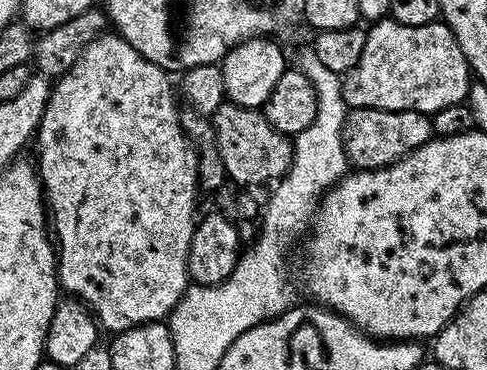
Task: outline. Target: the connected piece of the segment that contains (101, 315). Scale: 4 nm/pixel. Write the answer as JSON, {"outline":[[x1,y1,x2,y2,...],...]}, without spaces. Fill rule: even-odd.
{"outline":[[104,34,97,37,85,50,81,58,69,66,64,76,54,81,51,97,47,103,45,114,39,123,37,141,39,140,39,160,37,171,43,182,45,204,49,209,49,224,53,229,53,240,57,245,57,275,59,287,64,293,82,302,95,317,98,327,104,333,118,334,136,328,139,324,163,322,170,317,183,297,184,290,189,287,187,263,191,250,191,239,195,233,197,215,195,216,195,192,197,193,197,153,191,139,183,132,179,121,180,105,175,105,177,92,171,89,172,77,158,68,149,58,137,54,133,46,123,43,118,34]]}

